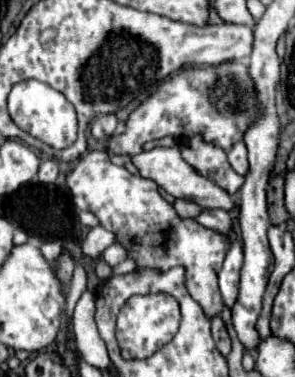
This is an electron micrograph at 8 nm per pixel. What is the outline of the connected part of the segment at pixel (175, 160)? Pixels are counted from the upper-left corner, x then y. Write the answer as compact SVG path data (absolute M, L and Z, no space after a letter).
M154 147L150 151L142 151L138 155L130 157L132 163L136 165L136 169L140 171L140 177L144 179L152 179L158 187L162 187L166 193L170 193L174 199L188 199L194 201L198 205L202 205L204 209L224 209L230 211L234 207L230 195L220 189L216 183L212 183L210 179L198 175L182 157L180 157L180 149L172 147L172 149L164 149L164 147Z

